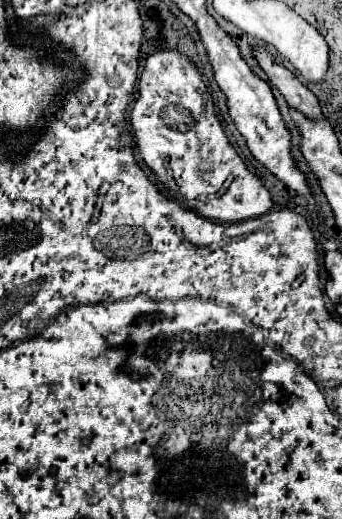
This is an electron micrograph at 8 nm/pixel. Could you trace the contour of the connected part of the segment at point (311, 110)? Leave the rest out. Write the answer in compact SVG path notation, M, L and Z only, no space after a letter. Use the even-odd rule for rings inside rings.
M255 47L255 57L257 57L261 69L269 75L269 81L287 99L289 107L297 107L297 111L303 111L303 115L309 115L309 119L311 117L323 119L323 111L319 107L317 97L289 69L275 63L273 57L267 51L259 49L259 47Z

